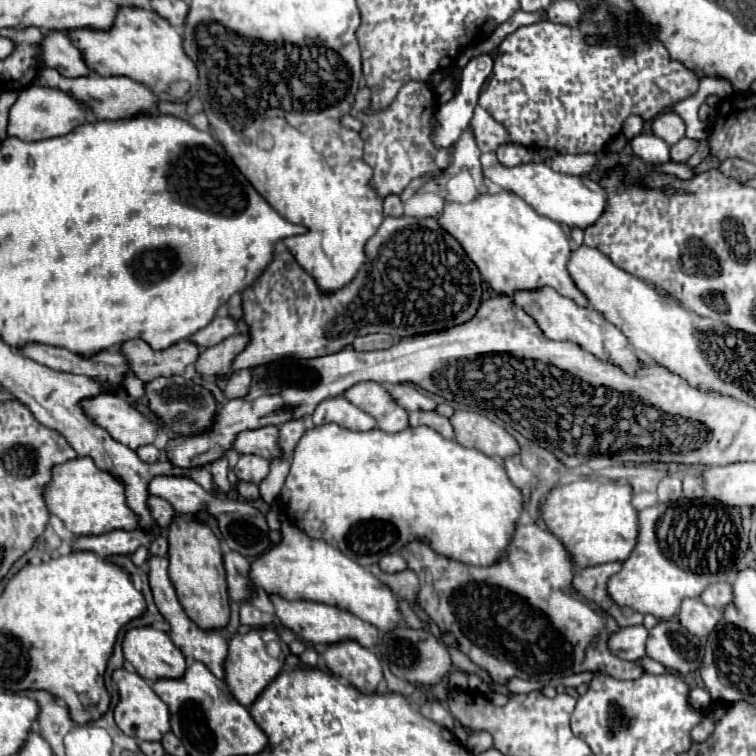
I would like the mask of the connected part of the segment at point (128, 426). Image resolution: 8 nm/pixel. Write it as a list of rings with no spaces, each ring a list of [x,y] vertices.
[[[103,391],[103,395],[87,399],[81,407],[91,415],[95,425],[103,427],[115,441],[131,449],[153,443],[157,437],[157,425],[139,413],[123,395]]]

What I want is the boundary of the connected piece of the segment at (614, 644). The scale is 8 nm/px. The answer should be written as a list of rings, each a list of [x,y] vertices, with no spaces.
[[[643,625],[637,627],[621,627],[615,631],[607,645],[613,655],[625,661],[635,661],[645,655],[645,641],[647,641],[647,629]]]

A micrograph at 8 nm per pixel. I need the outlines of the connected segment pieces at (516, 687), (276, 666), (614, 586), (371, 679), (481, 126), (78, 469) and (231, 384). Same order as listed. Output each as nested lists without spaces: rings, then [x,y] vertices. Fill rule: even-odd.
[[[514,677],[508,681],[506,686],[511,693],[521,694],[537,690],[543,687],[544,684],[539,681],[529,681]]]
[[[251,629],[247,633],[235,633],[229,641],[229,649],[227,649],[227,663],[225,663],[225,683],[229,687],[229,691],[235,695],[235,699],[239,699],[239,703],[243,703],[245,707],[249,707],[257,695],[277,677],[277,673],[283,669],[283,661],[285,661],[285,655],[289,649],[285,649],[283,645],[283,651],[279,657],[271,657],[267,653],[267,643],[281,643],[279,635],[275,631],[269,631],[269,629]]]
[[[711,497],[703,499],[679,499],[675,503],[661,503],[651,509],[643,509],[637,513],[639,519],[639,539],[635,551],[623,561],[619,575],[611,577],[607,583],[607,593],[621,607],[631,607],[639,613],[651,613],[657,619],[671,619],[681,601],[687,597],[699,597],[707,585],[719,581],[733,581],[737,573],[731,573],[733,559],[741,555],[739,547],[739,531],[741,531],[741,515],[735,507],[727,507],[721,501]]]
[[[341,641],[323,651],[323,659],[333,675],[345,679],[363,693],[375,693],[383,679],[383,669],[375,653],[357,641]]]
[[[475,107],[475,115],[471,119],[471,131],[481,151],[495,151],[499,143],[509,143],[509,135],[501,123],[497,123],[483,107]]]
[[[77,457],[55,465],[51,469],[51,481],[43,491],[43,499],[47,511],[59,517],[73,535],[101,535],[113,529],[133,531],[137,527],[137,515],[125,505],[123,483],[107,471],[99,471],[89,457]]]
[[[231,371],[227,385],[225,385],[225,397],[227,399],[235,399],[235,397],[243,397],[247,393],[251,385],[251,371]]]

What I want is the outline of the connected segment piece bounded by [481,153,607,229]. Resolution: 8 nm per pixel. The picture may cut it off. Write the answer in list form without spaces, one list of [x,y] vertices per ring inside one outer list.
[[[481,153],[481,167],[483,167],[483,175],[489,181],[519,195],[539,215],[545,215],[555,223],[563,223],[567,227],[585,229],[593,225],[601,217],[607,205],[607,193],[597,181],[557,173],[547,163],[523,163],[519,167],[503,167],[495,157],[495,153]]]

